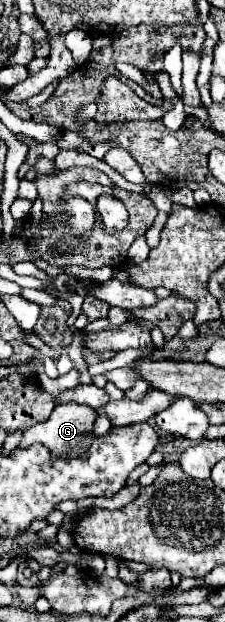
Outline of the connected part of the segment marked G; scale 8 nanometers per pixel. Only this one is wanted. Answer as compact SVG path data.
M63 403L59 407L53 409L51 417L43 423L37 423L35 427L27 429L23 435L23 441L19 443L19 447L29 447L31 443L43 443L45 447L51 449L53 455L59 457L79 457L85 453L85 449L91 445L91 441L95 439L91 429L93 429L93 421L95 421L95 409L93 407L83 407L79 403Z

